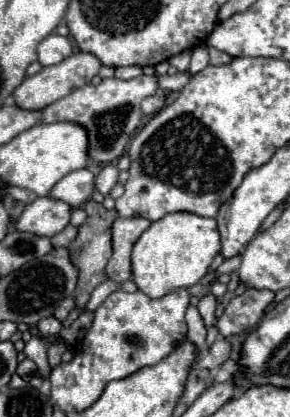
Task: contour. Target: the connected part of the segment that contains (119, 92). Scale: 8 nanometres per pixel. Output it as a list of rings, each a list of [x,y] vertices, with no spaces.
[[[138,76],[132,80],[104,78],[98,86],[86,84],[76,88],[72,94],[46,106],[42,112],[42,122],[78,122],[88,130],[88,152],[96,162],[112,162],[126,150],[134,130],[140,126],[142,110],[140,102],[158,90],[158,76]]]

